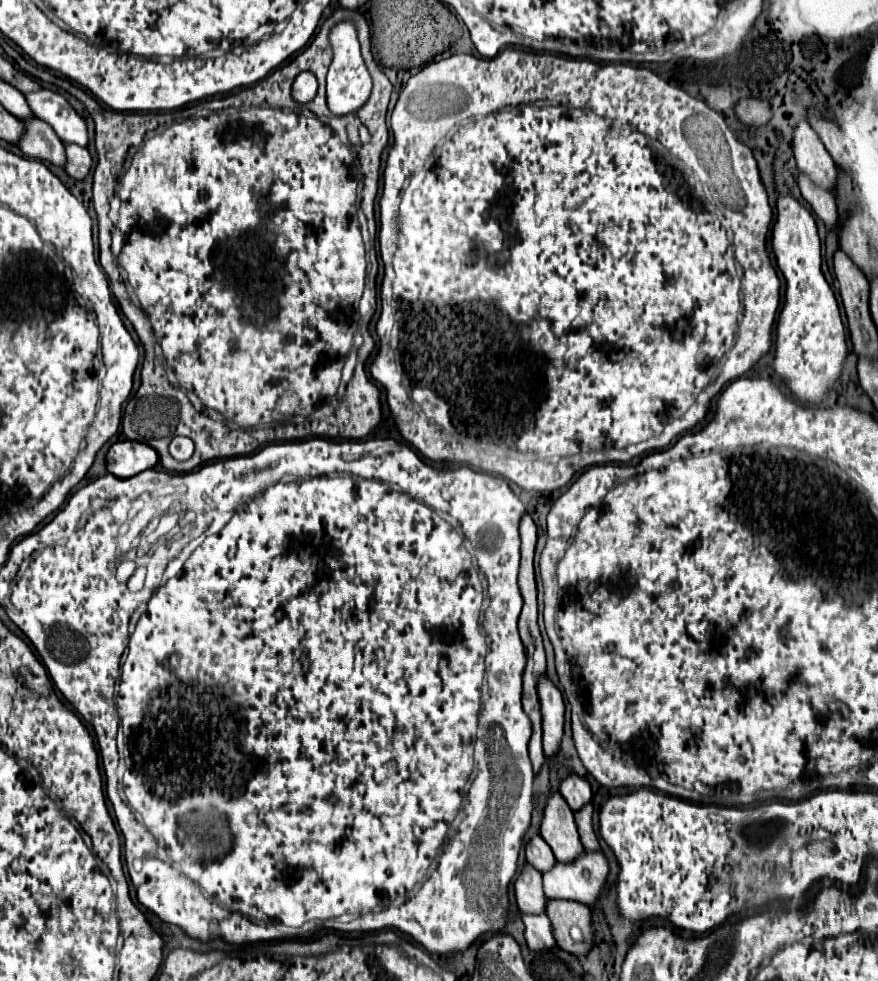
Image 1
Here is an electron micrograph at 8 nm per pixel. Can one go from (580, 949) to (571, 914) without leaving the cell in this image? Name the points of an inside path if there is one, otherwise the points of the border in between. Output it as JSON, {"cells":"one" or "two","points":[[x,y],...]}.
{"cells":"one","points":[[573,949],[564,935]]}

